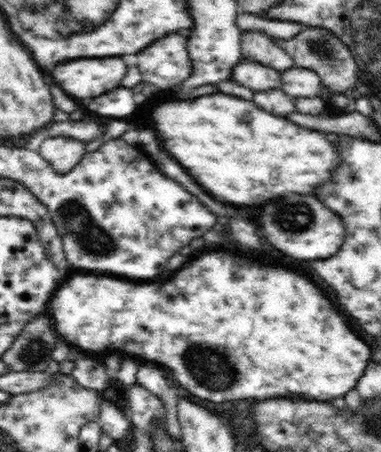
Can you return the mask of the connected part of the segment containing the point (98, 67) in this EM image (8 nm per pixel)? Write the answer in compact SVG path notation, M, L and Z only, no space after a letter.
M79 58L55 68L53 78L71 96L95 98L117 88L127 72L123 58Z

